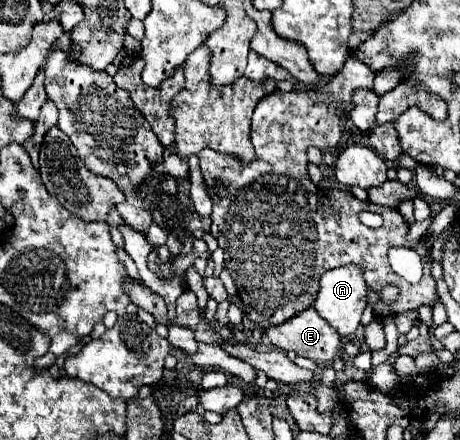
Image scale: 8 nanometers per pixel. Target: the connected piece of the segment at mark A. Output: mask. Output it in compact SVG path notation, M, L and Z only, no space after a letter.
M345 265L327 271L321 277L321 289L313 303L313 307L325 317L343 337L349 337L355 333L355 329L361 323L361 315L367 305L367 283L363 279L363 271L357 265Z

